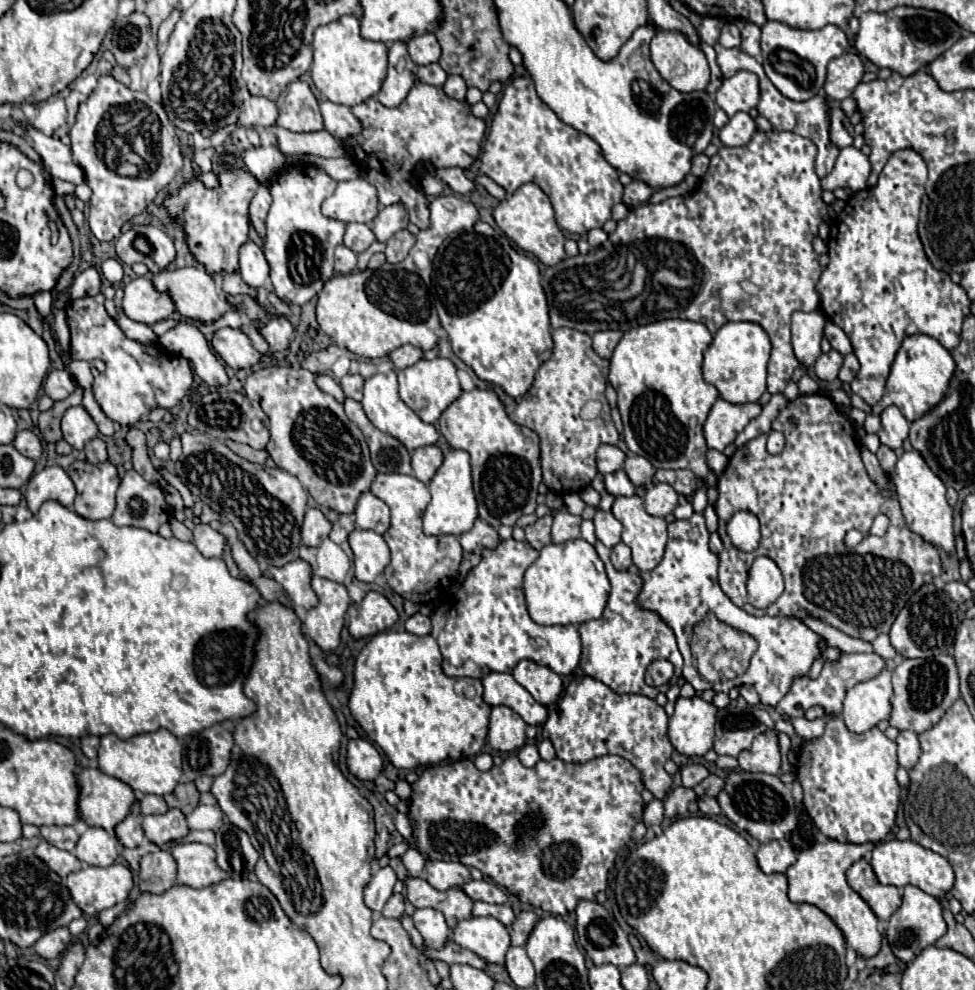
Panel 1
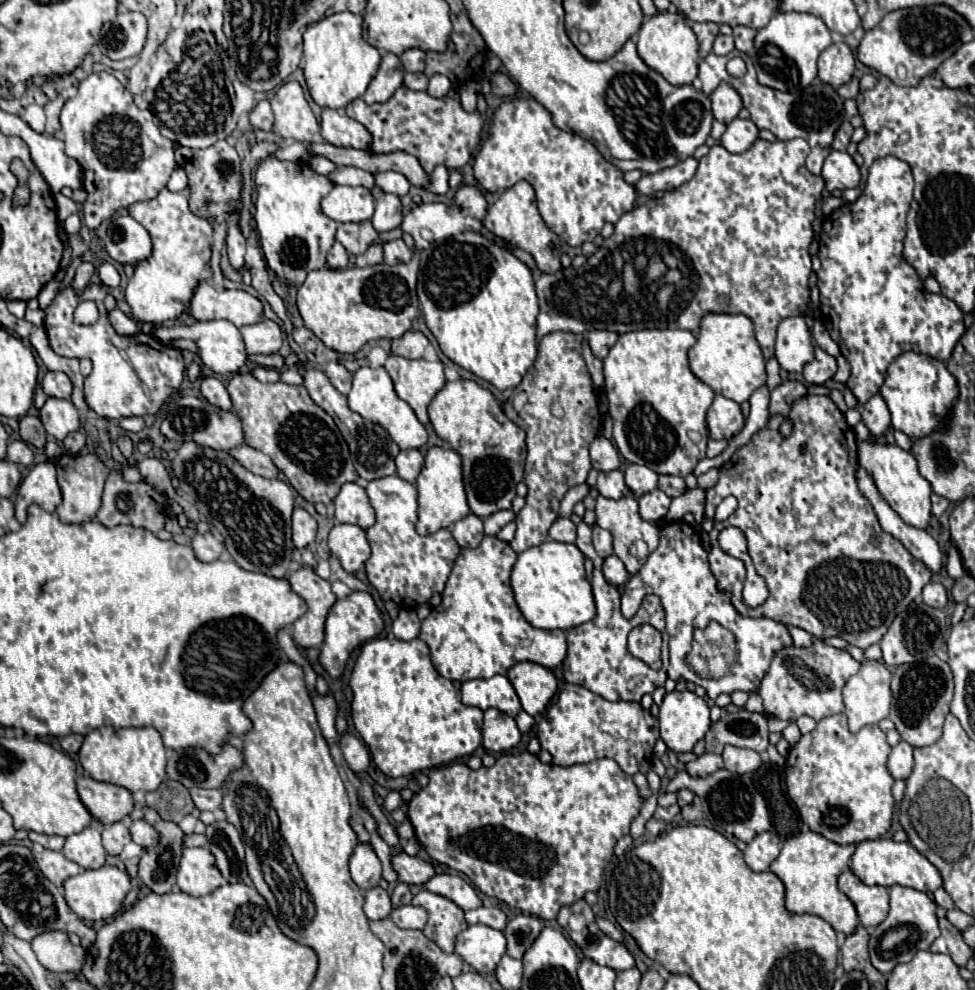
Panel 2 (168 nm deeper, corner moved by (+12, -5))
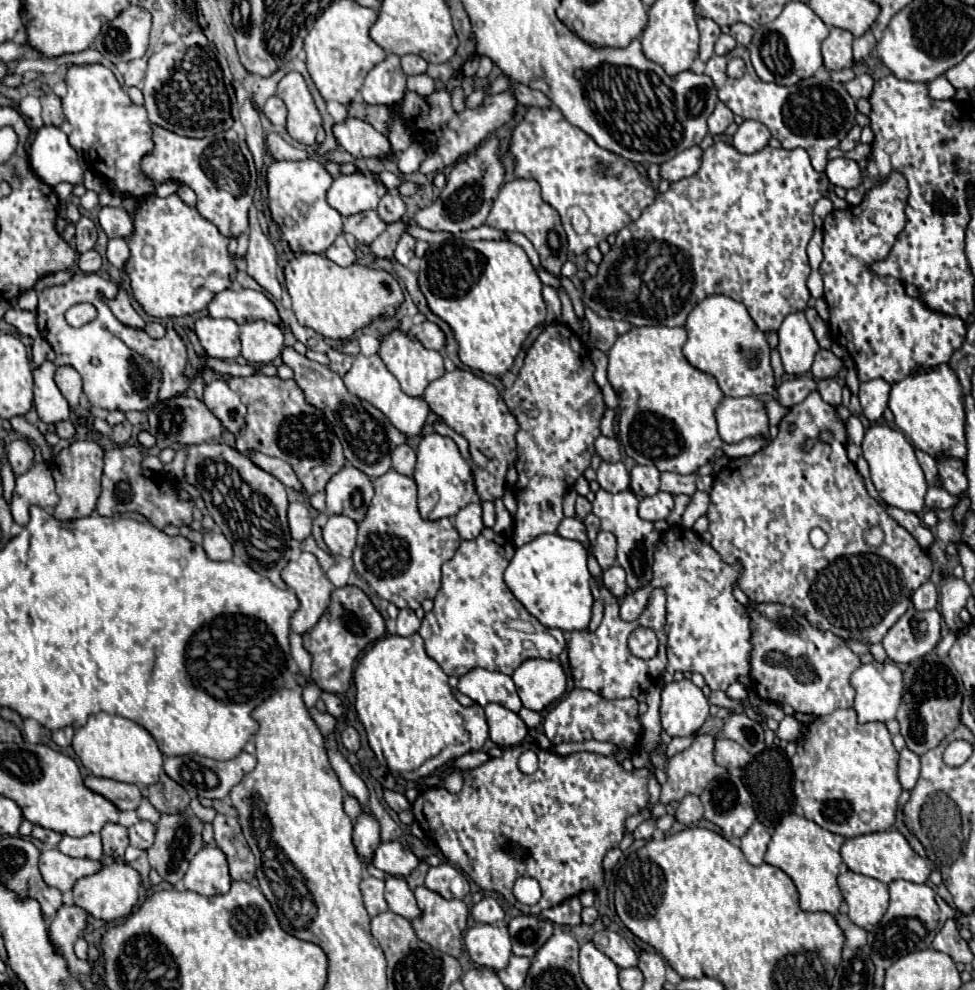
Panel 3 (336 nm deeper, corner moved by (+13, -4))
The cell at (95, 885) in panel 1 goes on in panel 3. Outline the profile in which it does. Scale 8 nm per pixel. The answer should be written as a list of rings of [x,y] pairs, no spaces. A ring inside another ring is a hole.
[[[111,863],[103,865],[97,873],[83,877],[73,887],[73,903],[81,907],[87,915],[101,919],[101,921],[115,921],[131,913],[131,909],[137,905],[139,899],[139,873],[129,867],[127,863]]]

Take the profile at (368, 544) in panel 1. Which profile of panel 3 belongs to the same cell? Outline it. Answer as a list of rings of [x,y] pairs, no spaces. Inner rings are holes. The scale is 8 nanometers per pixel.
[[[333,515],[329,517],[327,525],[323,527],[323,539],[333,555],[339,557],[351,557],[355,549],[355,539],[357,539],[357,523],[349,517],[343,515]]]

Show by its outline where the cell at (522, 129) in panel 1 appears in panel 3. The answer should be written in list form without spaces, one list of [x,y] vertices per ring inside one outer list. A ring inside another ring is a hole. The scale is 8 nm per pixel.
[[[553,107],[527,109],[525,117],[513,129],[509,153],[515,159],[515,175],[535,179],[541,185],[543,201],[557,209],[567,233],[568,252],[573,255],[597,247],[599,241],[635,221],[655,199],[651,181],[635,163],[601,149],[587,133],[569,125],[561,117],[561,111]],[[571,207],[577,207],[587,217],[587,225],[575,225],[569,219],[567,213]]]

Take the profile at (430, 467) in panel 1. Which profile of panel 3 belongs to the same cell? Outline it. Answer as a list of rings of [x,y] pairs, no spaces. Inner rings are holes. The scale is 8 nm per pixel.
[[[407,443],[399,445],[399,447],[391,453],[391,457],[393,457],[393,469],[395,469],[397,473],[407,475],[407,477],[413,475],[413,469],[415,469],[417,457],[415,457],[415,451],[413,451]]]

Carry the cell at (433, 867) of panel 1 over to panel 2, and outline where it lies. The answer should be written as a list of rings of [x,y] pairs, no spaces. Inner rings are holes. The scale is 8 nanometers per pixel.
[[[406,852],[392,856],[392,868],[398,874],[398,880],[406,884],[424,884],[436,874],[434,866],[428,860],[422,860],[418,856],[408,856]]]

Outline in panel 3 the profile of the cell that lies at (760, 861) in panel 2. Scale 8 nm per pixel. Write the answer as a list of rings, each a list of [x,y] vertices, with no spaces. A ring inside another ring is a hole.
[[[755,823],[743,837],[741,837],[741,851],[751,865],[761,865],[767,853],[767,845],[771,841],[771,833],[763,823]]]

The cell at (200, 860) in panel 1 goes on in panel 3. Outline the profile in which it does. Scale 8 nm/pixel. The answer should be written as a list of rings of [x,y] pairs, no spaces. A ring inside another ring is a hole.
[[[213,845],[203,847],[189,861],[189,869],[183,877],[185,889],[205,897],[227,893],[229,885],[231,885],[231,877],[229,877],[225,855]]]

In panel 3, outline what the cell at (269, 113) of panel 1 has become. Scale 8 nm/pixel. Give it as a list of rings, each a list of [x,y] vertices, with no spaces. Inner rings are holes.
[[[269,97],[267,103],[263,105],[263,113],[265,117],[275,125],[275,127],[283,127],[285,125],[285,103],[279,97]]]

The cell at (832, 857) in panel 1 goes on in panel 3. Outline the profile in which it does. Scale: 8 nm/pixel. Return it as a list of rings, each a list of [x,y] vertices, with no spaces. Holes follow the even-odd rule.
[[[791,813],[783,817],[783,821],[777,825],[765,855],[765,863],[779,867],[791,877],[799,893],[799,907],[803,911],[825,911],[835,915],[839,913],[843,903],[843,895],[837,887],[837,865],[841,865],[841,847],[845,841],[845,837],[833,835],[815,825],[813,821]]]

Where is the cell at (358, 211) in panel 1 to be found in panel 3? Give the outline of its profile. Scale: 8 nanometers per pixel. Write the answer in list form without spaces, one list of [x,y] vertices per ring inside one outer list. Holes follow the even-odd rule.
[[[361,173],[343,175],[327,191],[327,203],[345,217],[375,209],[379,203],[377,183],[373,177]]]

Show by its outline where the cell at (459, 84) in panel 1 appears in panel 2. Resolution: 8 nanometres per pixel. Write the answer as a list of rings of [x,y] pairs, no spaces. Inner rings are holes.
[[[436,74],[436,76],[432,76],[430,78],[430,86],[428,86],[428,94],[430,96],[436,96],[436,98],[442,98],[442,96],[446,96],[448,94],[448,90],[450,90],[450,80],[446,78],[446,76],[442,76],[442,74]]]

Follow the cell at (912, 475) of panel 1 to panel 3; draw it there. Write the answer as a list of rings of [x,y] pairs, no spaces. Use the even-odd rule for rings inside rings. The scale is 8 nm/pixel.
[[[871,425],[865,431],[865,439],[863,439],[863,457],[869,463],[869,471],[871,471],[871,481],[875,483],[879,495],[885,499],[885,503],[889,503],[891,507],[909,511],[919,515],[925,507],[923,499],[927,493],[927,481],[923,475],[923,469],[917,463],[913,445],[903,437],[903,433],[885,427],[885,425]]]

